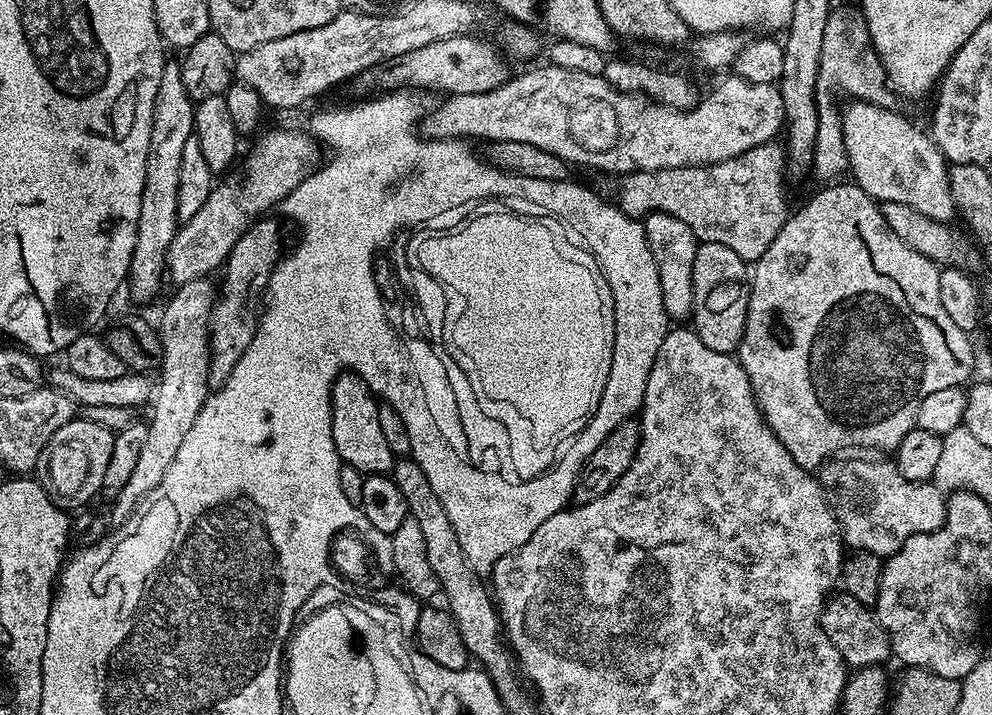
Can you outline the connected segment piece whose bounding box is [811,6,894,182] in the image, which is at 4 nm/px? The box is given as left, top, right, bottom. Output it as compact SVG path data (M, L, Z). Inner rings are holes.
M833 7L826 18L826 30L822 34L822 54L820 55L820 69L818 70L818 82L816 83L816 114L818 116L818 134L816 135L816 149L812 159L811 171L816 172L820 182L832 182L843 177L848 172L848 155L844 145L842 134L842 122L840 121L841 105L836 105L836 95L841 92L844 98L859 98L868 104L891 105L894 93L888 82L888 75L878 58L878 54L872 45L870 30L866 26L866 18L859 7L840 8Z

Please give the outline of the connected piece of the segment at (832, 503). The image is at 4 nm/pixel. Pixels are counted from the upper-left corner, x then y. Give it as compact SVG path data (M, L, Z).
M852 454L849 460L840 460L844 458L832 458L827 461L819 469L818 479L820 484L824 487L824 497L828 499L828 505L830 506L830 510L834 514L834 518L840 524L840 531L844 534L844 542L845 545L849 549L856 549L858 551L868 551L871 555L876 555L881 558L887 558L899 548L901 548L906 542L906 538L910 538L914 534L926 534L927 532L936 532L939 528L944 524L944 509L946 507L946 496L945 493L941 492L939 488L936 487L935 484L931 482L921 482L919 480L907 480L906 478L902 478L902 474L895 466L895 463L891 459L888 458L880 458L884 460L863 460L863 455L860 454Z

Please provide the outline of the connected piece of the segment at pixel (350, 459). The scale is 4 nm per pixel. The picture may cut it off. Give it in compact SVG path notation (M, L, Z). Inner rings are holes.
M347 370L332 383L332 433L341 461L352 464L365 474L388 474L394 457L378 423L380 404L358 374Z

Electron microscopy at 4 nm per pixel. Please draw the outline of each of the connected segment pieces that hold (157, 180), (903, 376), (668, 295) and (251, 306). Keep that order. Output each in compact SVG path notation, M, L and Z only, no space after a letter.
M165 63L162 78L158 82L158 94L154 98L154 114L150 126L150 150L146 158L146 182L142 186L142 214L138 214L138 242L134 242L134 258L128 271L127 291L132 291L136 300L150 300L166 280L166 261L170 242L174 242L174 234L178 227L178 170L182 170L182 146L186 146L186 138L194 134L194 102L182 86L182 70L179 63Z
M832 182L821 192L816 192L809 198L808 204L804 204L800 209L793 211L788 217L788 221L782 226L782 230L778 230L778 234L774 238L774 242L770 242L770 246L766 250L766 254L762 254L762 258L754 261L754 267L750 272L749 304L748 314L745 320L745 332L742 334L740 347L738 349L738 359L740 365L746 370L746 378L750 378L750 386L754 390L754 398L756 405L760 407L760 412L764 416L764 420L770 426L770 430L780 441L782 446L786 446L786 450L790 454L790 458L794 458L794 462L798 462L798 466L809 470L816 470L821 467L829 458L835 457L843 448L852 448L848 450L864 450L860 448L881 448L881 453L895 453L896 447L902 442L902 438L906 438L906 434L910 434L910 430L916 427L916 419L918 418L918 406L922 406L922 398L934 394L934 390L946 390L947 388L958 388L967 385L973 379L972 367L976 364L976 352L972 349L973 337L962 331L946 314L946 310L942 307L942 301L938 295L938 278L940 277L941 265L935 264L930 258L926 258L922 254L918 254L918 250L910 250L910 246L906 246L902 242L902 238L898 238L898 234L894 234L894 230L890 230L890 226L886 226L886 218L882 218L882 210L880 204L866 194L866 190L862 190L855 182L847 182L848 184L840 184L844 182Z
M651 212L649 216L643 217L644 233L646 242L650 242L650 254L654 254L654 266L658 266L658 283L662 285L662 306L666 306L666 314L676 322L684 322L693 315L694 302L694 256L698 241L694 230L686 226L674 214L665 212Z
M260 218L252 223L242 234L242 238L238 238L234 250L230 250L228 259L222 265L224 282L219 283L216 304L212 307L212 321L208 324L209 389L219 390L226 378L230 378L234 366L238 366L238 358L246 354L246 346L250 346L260 326L262 297L265 295L268 279L272 277L272 271L282 259L280 224L276 220L268 219L272 218Z

